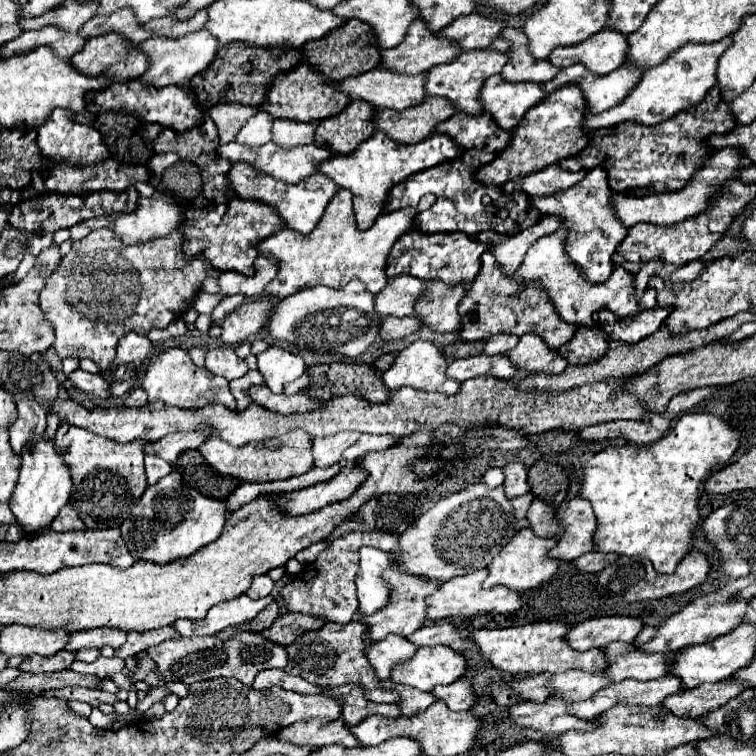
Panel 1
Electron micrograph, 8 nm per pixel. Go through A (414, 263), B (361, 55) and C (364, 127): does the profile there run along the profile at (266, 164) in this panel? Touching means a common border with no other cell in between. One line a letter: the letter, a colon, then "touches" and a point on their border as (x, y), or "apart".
A: apart
B: apart
C: touches (324, 146)

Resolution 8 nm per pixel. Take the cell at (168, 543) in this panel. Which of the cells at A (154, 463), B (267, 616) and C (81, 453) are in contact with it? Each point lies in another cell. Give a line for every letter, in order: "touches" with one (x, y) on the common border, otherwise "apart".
A: touches (161, 478)
B: apart
C: touches (134, 505)

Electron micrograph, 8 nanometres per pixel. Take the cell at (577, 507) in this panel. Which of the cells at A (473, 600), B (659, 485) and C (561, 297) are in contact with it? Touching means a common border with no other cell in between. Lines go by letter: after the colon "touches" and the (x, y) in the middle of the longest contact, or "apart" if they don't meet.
A: apart
B: touches (594, 517)
C: apart

